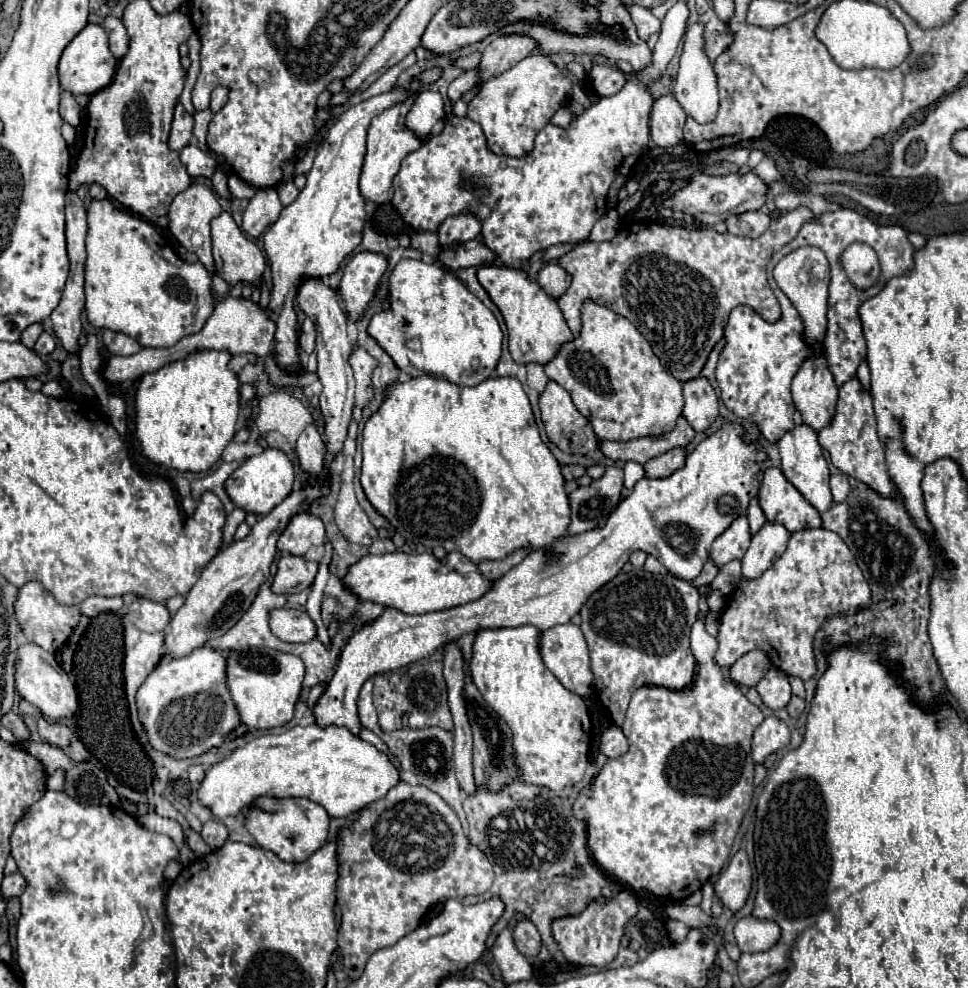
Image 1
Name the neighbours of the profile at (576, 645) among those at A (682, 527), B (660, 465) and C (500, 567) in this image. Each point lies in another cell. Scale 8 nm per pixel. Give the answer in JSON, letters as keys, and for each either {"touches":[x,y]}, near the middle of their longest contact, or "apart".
{"A":{"touches":[555,626]},"B":"apart","C":"apart"}

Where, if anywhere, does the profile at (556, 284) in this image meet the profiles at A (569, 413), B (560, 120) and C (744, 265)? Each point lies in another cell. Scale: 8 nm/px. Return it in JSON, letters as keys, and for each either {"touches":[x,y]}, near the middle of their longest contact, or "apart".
{"A":"apart","B":"apart","C":{"touches":[568,274]}}

